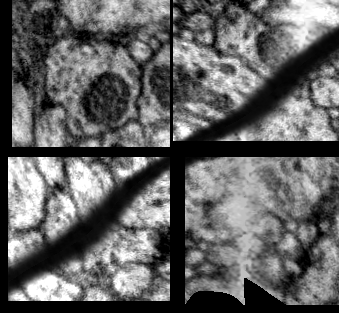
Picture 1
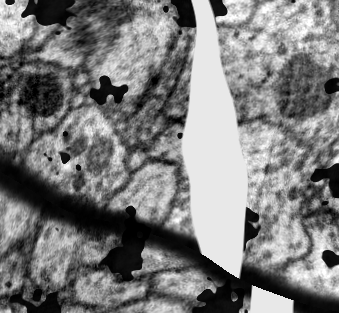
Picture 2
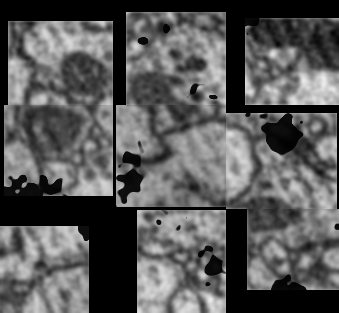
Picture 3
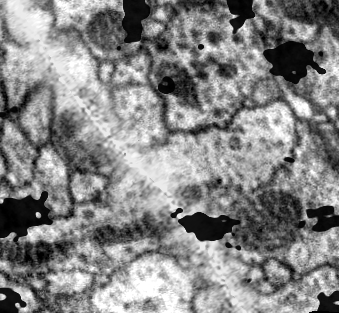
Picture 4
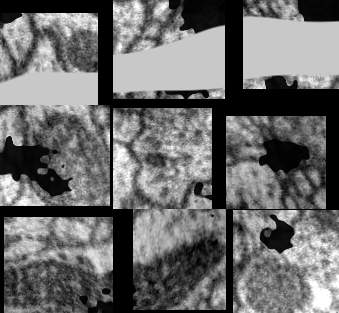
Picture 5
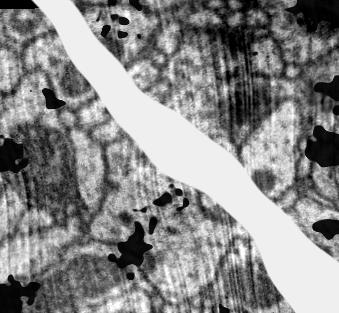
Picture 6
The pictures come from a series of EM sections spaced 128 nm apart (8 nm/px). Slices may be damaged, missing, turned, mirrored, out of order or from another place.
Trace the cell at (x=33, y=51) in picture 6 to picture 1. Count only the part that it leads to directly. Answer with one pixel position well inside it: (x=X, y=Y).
(x=98, y=83)

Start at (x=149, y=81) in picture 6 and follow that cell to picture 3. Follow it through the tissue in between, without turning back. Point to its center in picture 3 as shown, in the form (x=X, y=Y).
(x=134, y=48)

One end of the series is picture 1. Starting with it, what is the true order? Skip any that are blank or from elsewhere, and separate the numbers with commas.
1, 2, 3, 4, 5, 6

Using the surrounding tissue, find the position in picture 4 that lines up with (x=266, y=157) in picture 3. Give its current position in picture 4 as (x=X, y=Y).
(x=295, y=145)

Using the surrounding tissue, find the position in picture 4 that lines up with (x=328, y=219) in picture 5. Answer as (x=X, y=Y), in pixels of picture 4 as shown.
(x=325, y=152)

